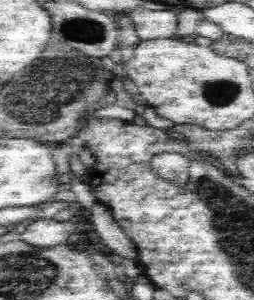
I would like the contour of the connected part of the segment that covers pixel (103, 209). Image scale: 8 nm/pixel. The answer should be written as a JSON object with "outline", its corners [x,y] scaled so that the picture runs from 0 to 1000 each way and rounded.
{"outline":[[[374,677],[358,690],[358,723],[378,783],[425,830],[465,843],[472,857],[496,857],[496,863],[535,857],[528,810],[472,763],[472,750],[441,727],[437,703],[413,683]]]}

